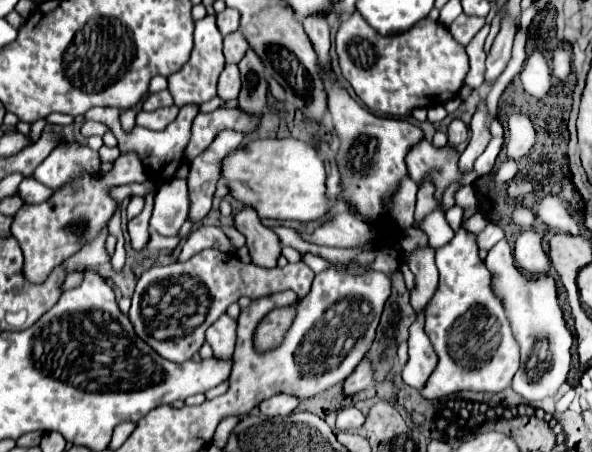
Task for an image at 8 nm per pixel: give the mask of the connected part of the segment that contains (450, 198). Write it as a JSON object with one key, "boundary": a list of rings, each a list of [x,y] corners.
{"boundary":[[[452,182],[452,186],[448,186],[448,190],[444,190],[444,206],[442,206],[442,212],[448,212],[456,204],[454,196],[456,196],[456,190],[458,188],[460,188],[460,182]]]}

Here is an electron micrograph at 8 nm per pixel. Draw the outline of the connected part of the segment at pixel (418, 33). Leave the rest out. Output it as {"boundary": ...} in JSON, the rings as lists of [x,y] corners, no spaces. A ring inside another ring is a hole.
{"boundary":[[[356,12],[340,26],[336,52],[342,76],[352,84],[360,100],[372,112],[386,116],[410,116],[414,108],[448,102],[458,94],[468,72],[464,46],[460,46],[442,24],[428,18],[404,34],[380,36]]]}

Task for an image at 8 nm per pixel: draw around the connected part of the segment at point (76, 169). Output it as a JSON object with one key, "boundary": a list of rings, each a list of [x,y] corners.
{"boundary":[[[60,144],[48,158],[36,168],[34,178],[48,188],[58,188],[68,180],[76,178],[82,170],[92,174],[98,172],[100,158],[98,152],[82,144]]]}

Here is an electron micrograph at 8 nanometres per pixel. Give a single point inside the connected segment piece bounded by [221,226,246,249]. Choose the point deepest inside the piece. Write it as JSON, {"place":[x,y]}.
{"place":[236,238]}

